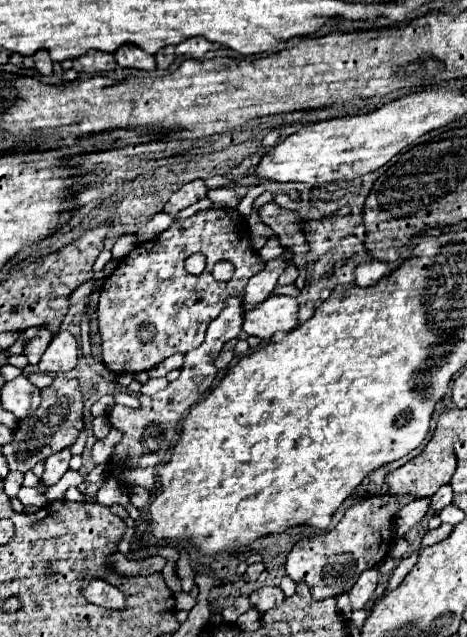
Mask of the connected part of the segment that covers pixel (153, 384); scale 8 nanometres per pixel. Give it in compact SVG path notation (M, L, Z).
M161 377L161 379L149 379L149 381L141 387L141 393L143 393L143 395L153 395L153 393L165 389L167 385L169 385L169 381L167 381L165 377Z

